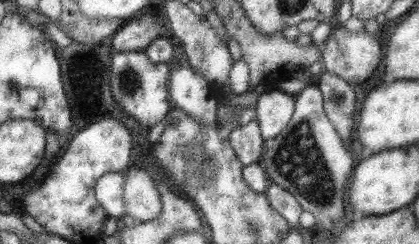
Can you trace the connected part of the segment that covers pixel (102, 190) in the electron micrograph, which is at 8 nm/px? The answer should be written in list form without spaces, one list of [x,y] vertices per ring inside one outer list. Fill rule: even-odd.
[[[107,172],[96,180],[95,195],[108,216],[122,220],[126,215],[123,203],[125,173]]]

